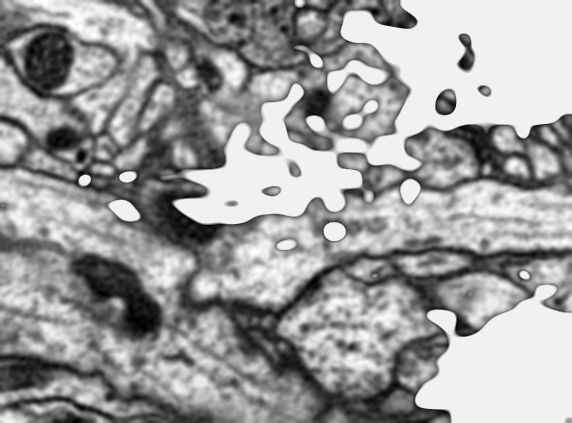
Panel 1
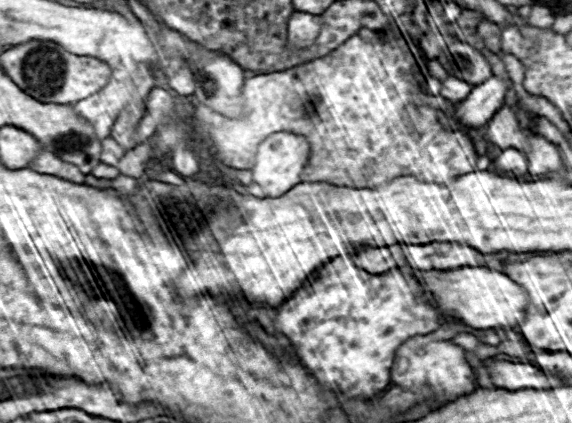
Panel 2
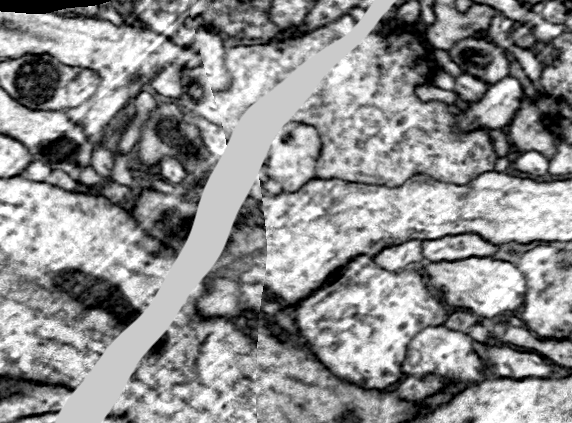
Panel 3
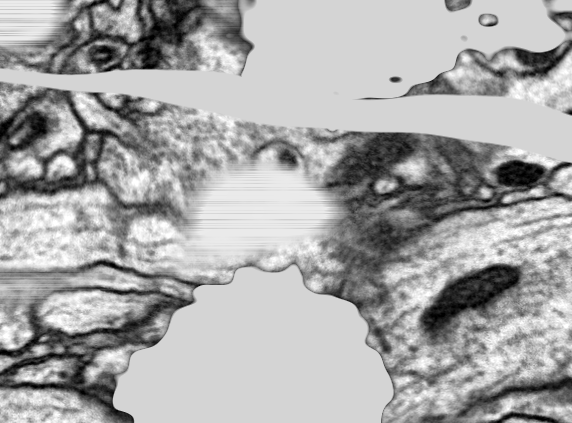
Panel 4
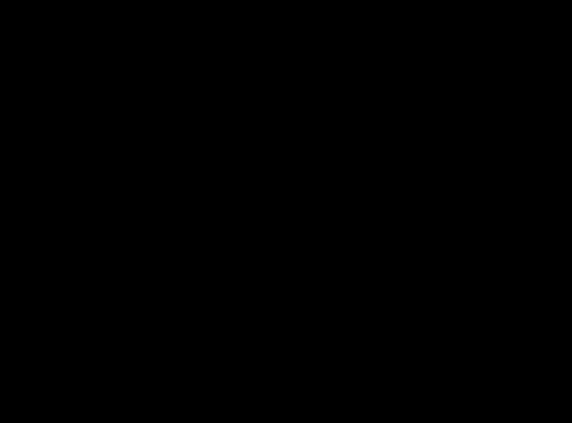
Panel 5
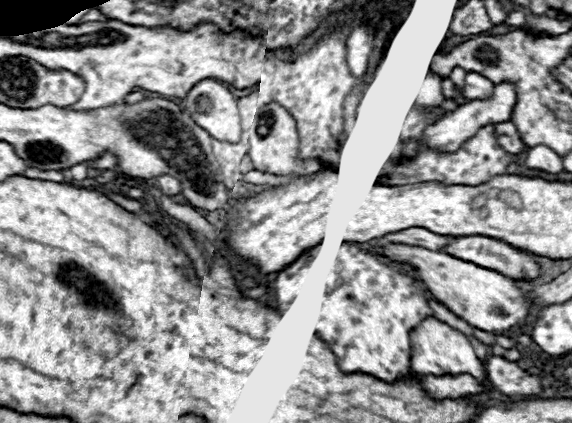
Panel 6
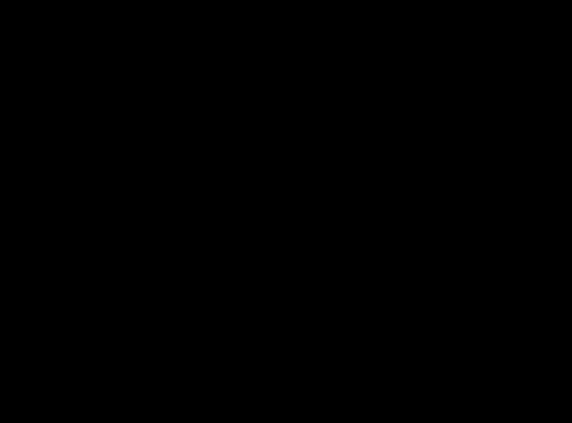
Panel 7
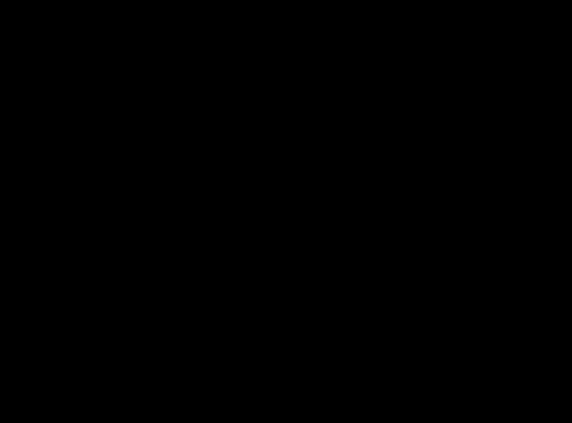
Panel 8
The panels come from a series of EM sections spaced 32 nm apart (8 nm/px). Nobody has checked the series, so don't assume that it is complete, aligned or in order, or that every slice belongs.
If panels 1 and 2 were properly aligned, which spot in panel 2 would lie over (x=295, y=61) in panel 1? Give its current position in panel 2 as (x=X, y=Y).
(x=288, y=65)

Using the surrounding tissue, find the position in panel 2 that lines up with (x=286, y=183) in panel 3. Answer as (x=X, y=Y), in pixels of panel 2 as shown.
(x=273, y=188)

